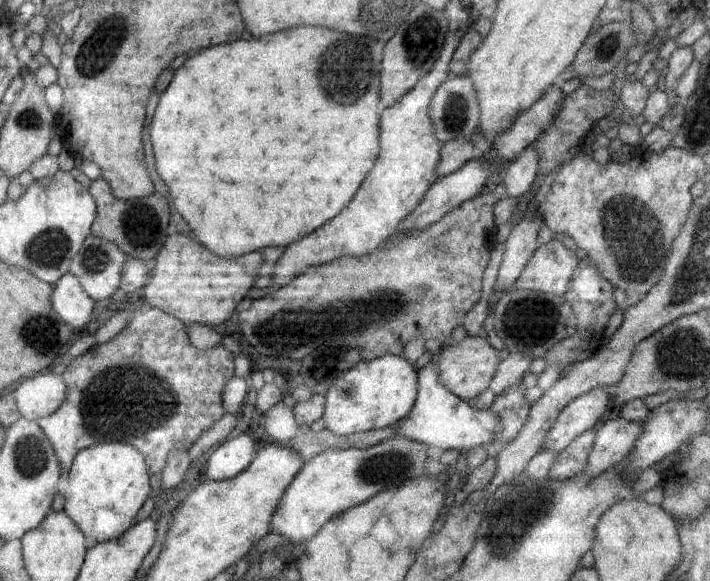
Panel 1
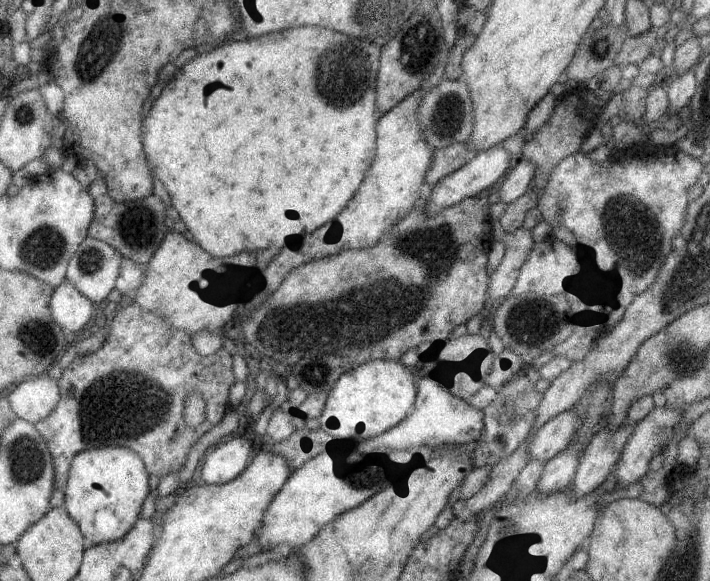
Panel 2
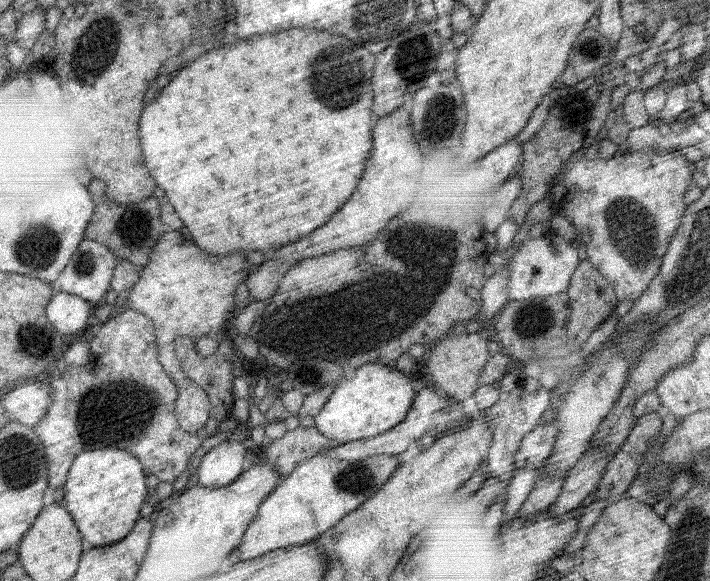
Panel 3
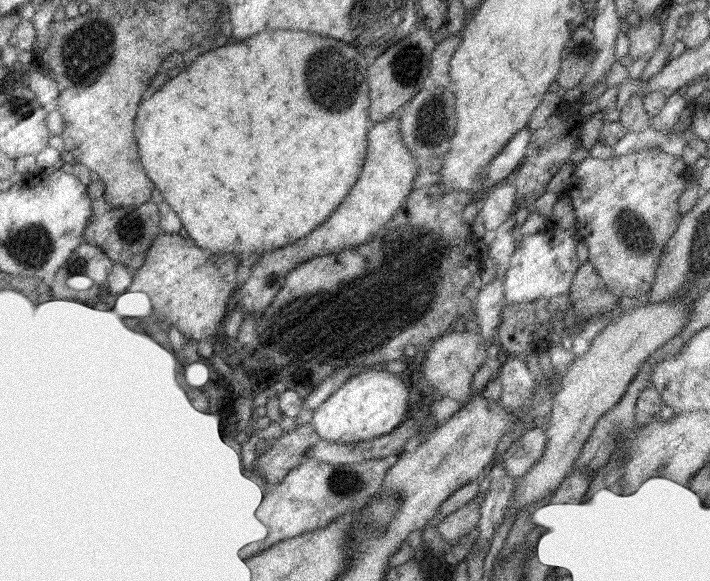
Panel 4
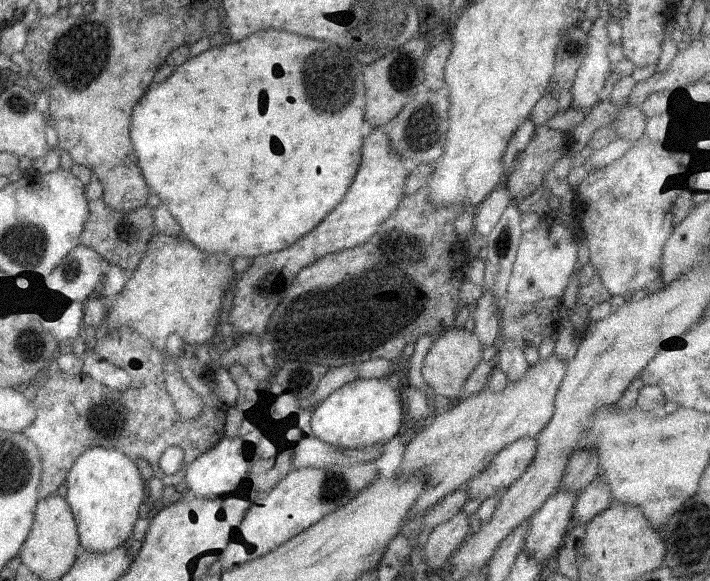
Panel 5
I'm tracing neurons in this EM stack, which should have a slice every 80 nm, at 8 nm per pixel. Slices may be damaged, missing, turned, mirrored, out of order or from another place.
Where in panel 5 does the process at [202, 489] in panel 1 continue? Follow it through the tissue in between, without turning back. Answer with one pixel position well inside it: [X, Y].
[186, 536]

